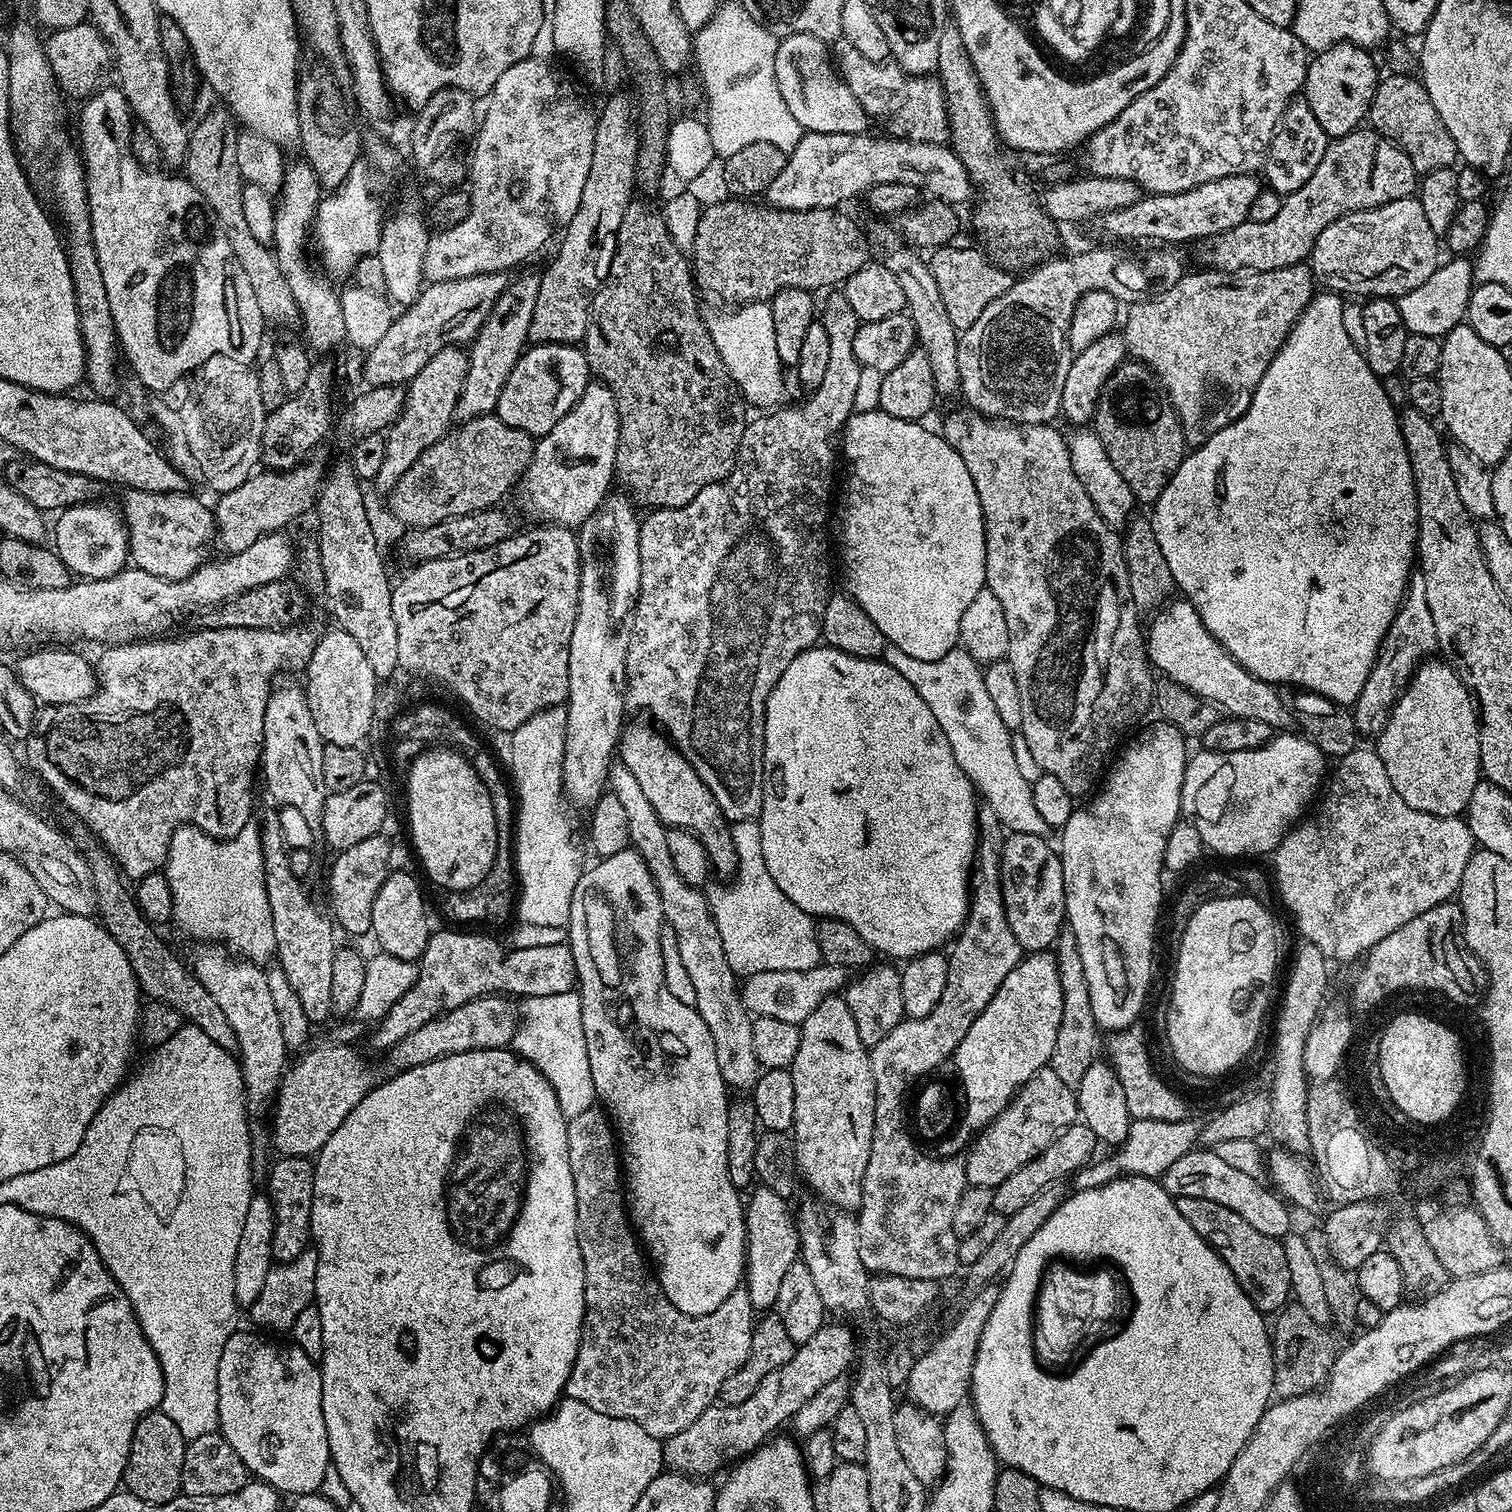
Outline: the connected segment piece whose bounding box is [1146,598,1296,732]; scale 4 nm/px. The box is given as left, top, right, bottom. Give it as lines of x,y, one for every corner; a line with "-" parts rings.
1176,598
1165,603
1151,620
1152,625
1149,628
1147,625
1146,628
1148,663
1161,677
1206,698
1229,717
1254,718
1276,732
1295,729
1295,715
1284,704
1277,693
1279,691
1236,663
1235,658
1222,646
1222,642
1218,642
1218,638
1214,638
1210,630
1206,630
1202,618
1187,598

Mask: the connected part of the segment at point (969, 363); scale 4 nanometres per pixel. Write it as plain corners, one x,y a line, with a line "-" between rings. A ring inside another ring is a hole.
1156,246
1153,252
1132,252
1129,256
1120,256
1120,252
1116,248
1092,248
1089,252
1080,252
1077,256
1068,256
1065,260
1050,260
1041,268
1017,279
1010,286
1010,290
1006,290
1006,294
1002,294
1002,298
994,298
994,302
990,302
990,306
986,306
986,310
982,310
982,314
978,317
978,322
974,322
974,326
963,329
959,333
960,341
958,342
958,374
960,375
960,392
965,396
967,407
978,411
983,416
991,418
996,422
1011,422
1016,426
1027,426
1030,424
1052,424
1055,416
1061,415
1060,407
1062,406
1062,386
1066,386
1066,374
1072,365
1072,356
1069,355
1068,331
1070,330
1071,319
1074,317
1075,307
1086,293
1090,291
1106,291
1119,302
1135,302
1138,300
1146,300
1158,295
1160,292
1170,290
1181,278
1186,274
1184,268
1184,260
1179,256
1179,251
1173,250
1168,246

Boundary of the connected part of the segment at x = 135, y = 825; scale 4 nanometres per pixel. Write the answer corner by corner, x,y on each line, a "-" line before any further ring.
289,626
283,628
200,628
189,636
176,636
173,640
164,638
144,638
139,642
113,644
94,660
94,671
98,685
92,695
77,704
49,704
36,713
36,721
26,741
28,760
32,768
60,795
60,800
81,820
97,841
114,857
121,873
129,881
141,880
146,874
159,872
168,860
170,838
183,824
195,824
207,836
218,840
229,840
244,829
252,817
252,771
257,771
262,760
264,747
264,719
268,697
274,691
272,679
280,672
280,667
307,669
316,649
317,633
308,628

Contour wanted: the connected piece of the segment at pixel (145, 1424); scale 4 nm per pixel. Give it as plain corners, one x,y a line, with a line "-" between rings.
157,1410
146,1413
134,1430
130,1454
124,1467
123,1487
151,1504
170,1502
175,1496
181,1495
185,1447
182,1430
178,1430
178,1426
174,1426
174,1422
166,1418
164,1412

